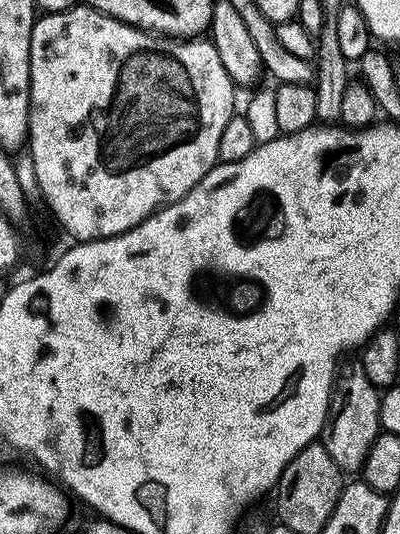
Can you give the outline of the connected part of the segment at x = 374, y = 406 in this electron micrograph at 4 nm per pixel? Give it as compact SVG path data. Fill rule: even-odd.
M352 363L348 370L341 372L334 382L332 391L332 401L328 404L328 419L324 422L324 432L322 434L322 443L326 447L326 451L330 455L330 459L334 459L334 463L345 474L363 470L364 460L370 451L370 447L374 443L374 439L382 432L380 428L380 395L381 390L370 383L370 379L366 379L364 369L359 363Z

